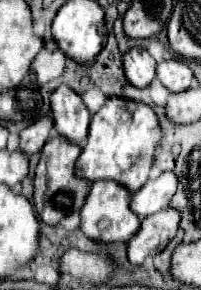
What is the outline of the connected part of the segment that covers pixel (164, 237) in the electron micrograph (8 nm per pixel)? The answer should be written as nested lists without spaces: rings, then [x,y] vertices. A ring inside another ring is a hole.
[[[170,206],[158,214],[152,214],[150,218],[144,218],[138,234],[128,244],[128,260],[132,264],[142,264],[148,256],[156,256],[158,252],[162,252],[176,236],[180,220],[180,210]]]

